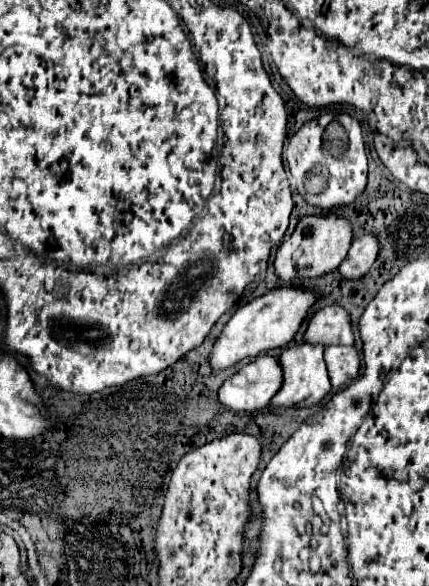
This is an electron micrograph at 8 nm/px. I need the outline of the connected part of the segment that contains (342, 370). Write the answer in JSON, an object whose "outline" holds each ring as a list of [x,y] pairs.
{"outline":[[[332,345],[324,351],[324,361],[328,367],[328,375],[334,389],[344,387],[352,379],[358,377],[360,371],[360,359],[354,347],[340,347]]]}

